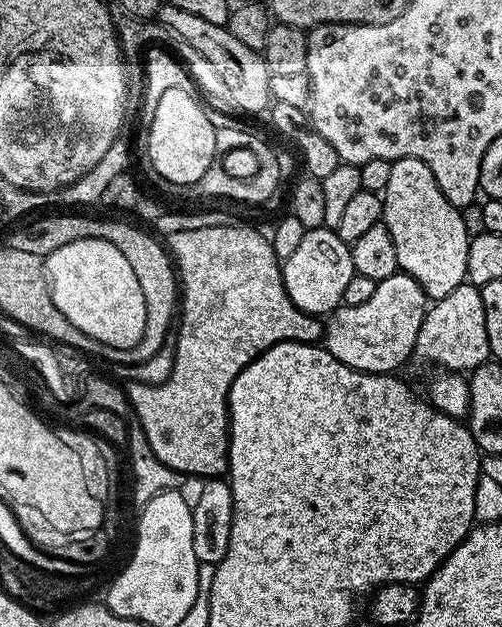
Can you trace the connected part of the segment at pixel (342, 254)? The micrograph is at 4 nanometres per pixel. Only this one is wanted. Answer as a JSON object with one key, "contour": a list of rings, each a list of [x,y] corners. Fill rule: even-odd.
{"contour":[[[324,226],[304,230],[301,245],[290,257],[282,260],[283,284],[287,295],[306,315],[330,316],[343,303],[343,294],[349,281],[355,276],[355,266],[349,244],[341,241],[334,229]]]}

